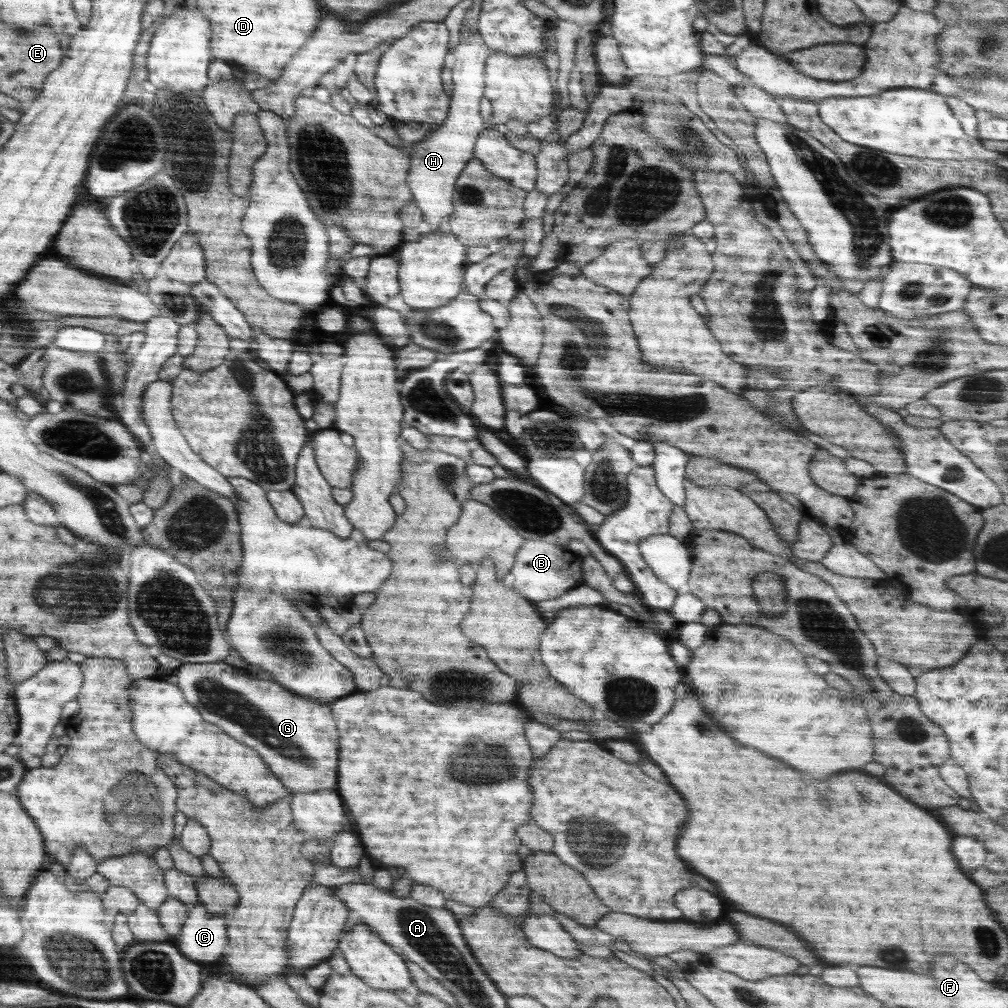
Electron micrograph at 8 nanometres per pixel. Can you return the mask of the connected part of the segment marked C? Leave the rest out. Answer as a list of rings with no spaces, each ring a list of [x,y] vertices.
[[[198,902],[189,910],[187,919],[180,929],[180,936],[174,941],[186,956],[201,966],[222,960],[228,945],[225,916],[213,915]]]

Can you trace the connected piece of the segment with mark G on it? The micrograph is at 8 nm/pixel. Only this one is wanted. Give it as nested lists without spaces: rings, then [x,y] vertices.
[[[225,661],[182,664],[176,669],[178,688],[186,702],[192,704],[206,722],[221,728],[228,736],[254,748],[268,765],[269,771],[292,792],[332,791],[337,786],[338,730],[328,704],[306,700],[286,690],[280,683],[260,680],[245,669]]]

